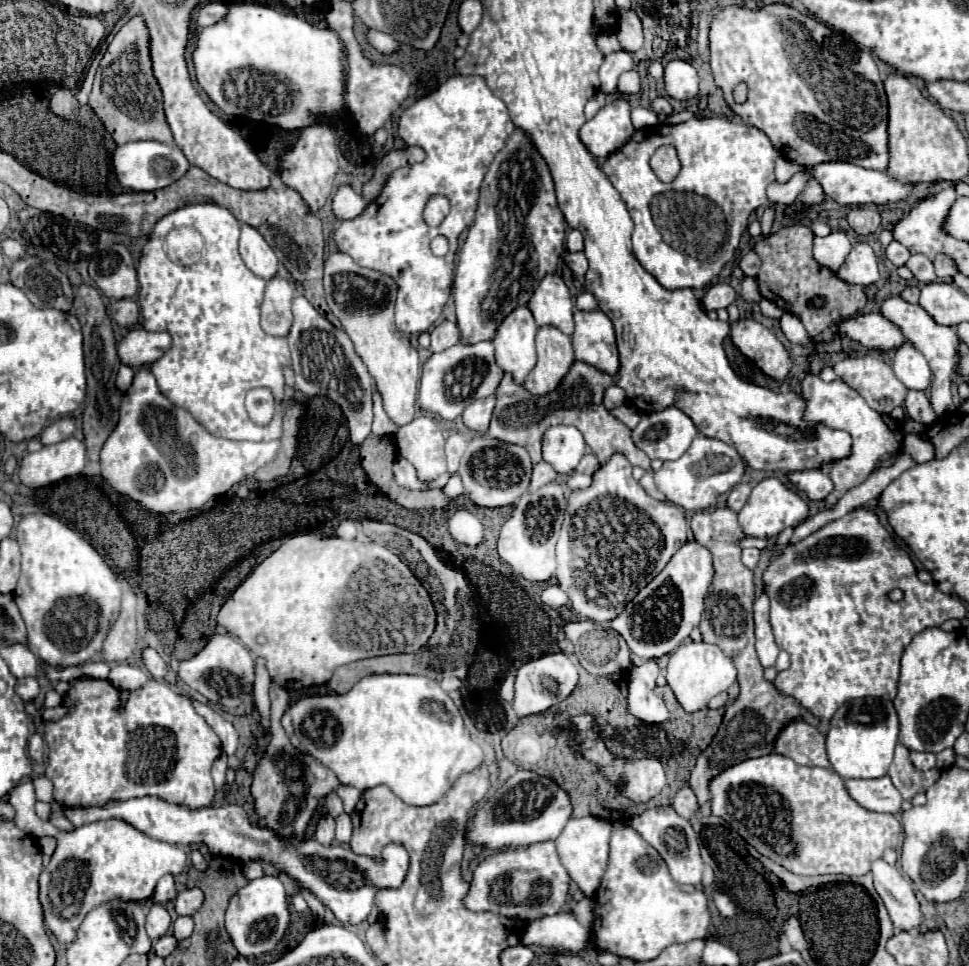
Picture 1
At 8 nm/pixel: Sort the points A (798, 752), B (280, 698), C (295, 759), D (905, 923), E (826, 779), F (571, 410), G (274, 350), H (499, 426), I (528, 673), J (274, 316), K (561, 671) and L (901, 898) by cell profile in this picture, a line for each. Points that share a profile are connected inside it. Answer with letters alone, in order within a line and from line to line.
A
B C
D L
E
F H
G
I K
J

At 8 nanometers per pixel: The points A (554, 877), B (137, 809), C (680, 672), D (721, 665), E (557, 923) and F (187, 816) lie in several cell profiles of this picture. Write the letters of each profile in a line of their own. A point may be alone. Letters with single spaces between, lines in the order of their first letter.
A
B F
C D
E

